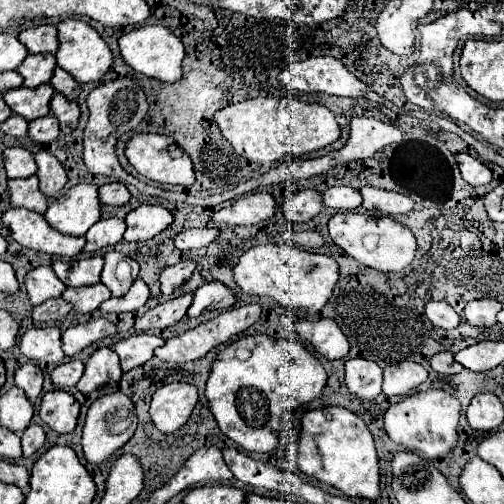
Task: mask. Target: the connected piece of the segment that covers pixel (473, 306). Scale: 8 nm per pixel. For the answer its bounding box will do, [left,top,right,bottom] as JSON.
[463,300,501,326]

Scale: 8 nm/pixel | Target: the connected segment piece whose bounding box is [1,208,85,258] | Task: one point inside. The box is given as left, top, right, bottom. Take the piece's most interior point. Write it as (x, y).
(30, 229)

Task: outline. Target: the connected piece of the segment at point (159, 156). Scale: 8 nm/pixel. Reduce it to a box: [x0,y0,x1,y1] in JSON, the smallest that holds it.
[125,134,195,186]

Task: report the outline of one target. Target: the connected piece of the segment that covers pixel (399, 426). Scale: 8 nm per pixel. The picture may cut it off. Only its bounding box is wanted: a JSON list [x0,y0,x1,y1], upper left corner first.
[385,390,461,458]

